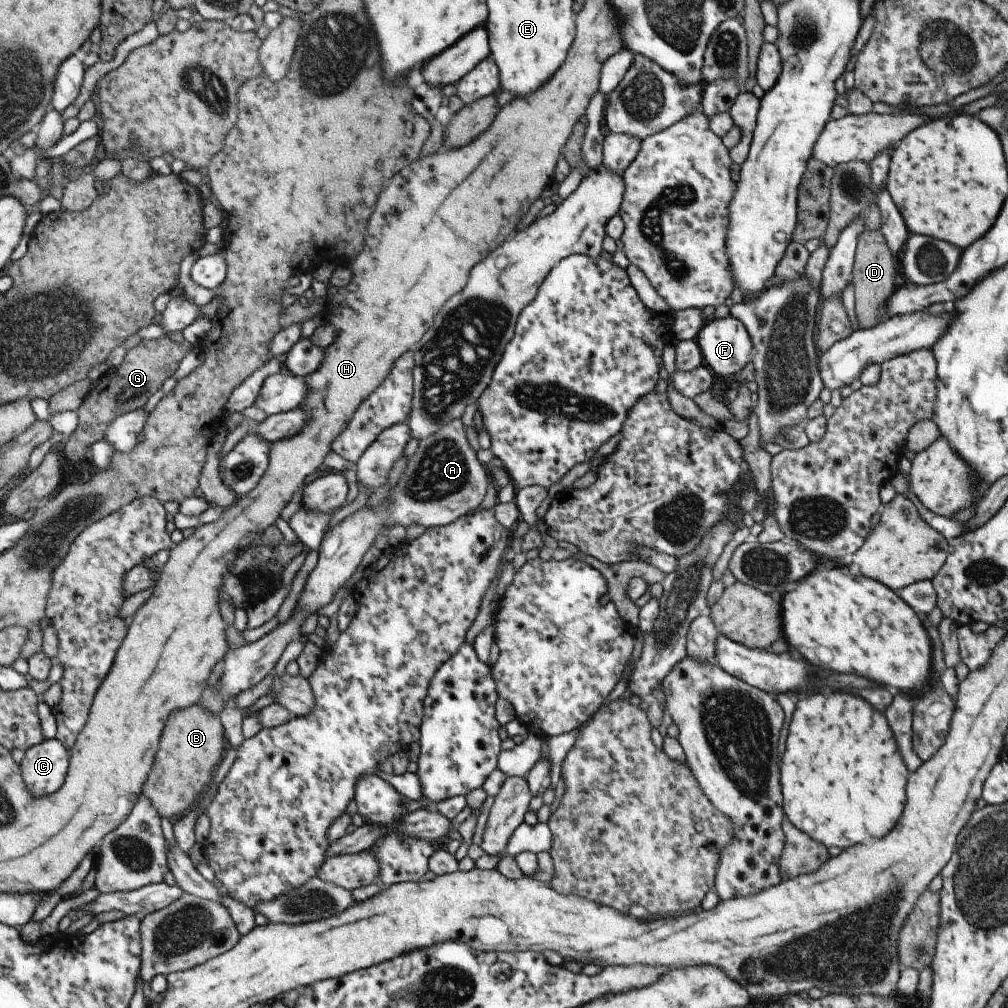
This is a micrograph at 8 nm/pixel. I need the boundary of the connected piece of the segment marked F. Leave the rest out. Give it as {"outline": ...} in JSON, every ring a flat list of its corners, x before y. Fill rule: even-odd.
{"outline":[[729,314,724,318,708,318,695,341,703,364,718,381,742,370,753,352,745,326]]}

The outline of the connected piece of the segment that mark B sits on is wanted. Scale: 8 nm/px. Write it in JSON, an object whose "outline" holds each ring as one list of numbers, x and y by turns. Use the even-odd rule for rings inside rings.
{"outline":[[198,703,187,710,173,712,165,722,153,766,147,774,141,794,147,796,160,818,175,819,185,814,209,787,225,749,224,732,218,714,207,712]]}

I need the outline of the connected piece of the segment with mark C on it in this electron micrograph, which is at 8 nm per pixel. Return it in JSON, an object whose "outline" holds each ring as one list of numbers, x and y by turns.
{"outline":[[55,739,26,749,19,764,27,792,33,796,55,792,63,784,69,756,65,746]]}

